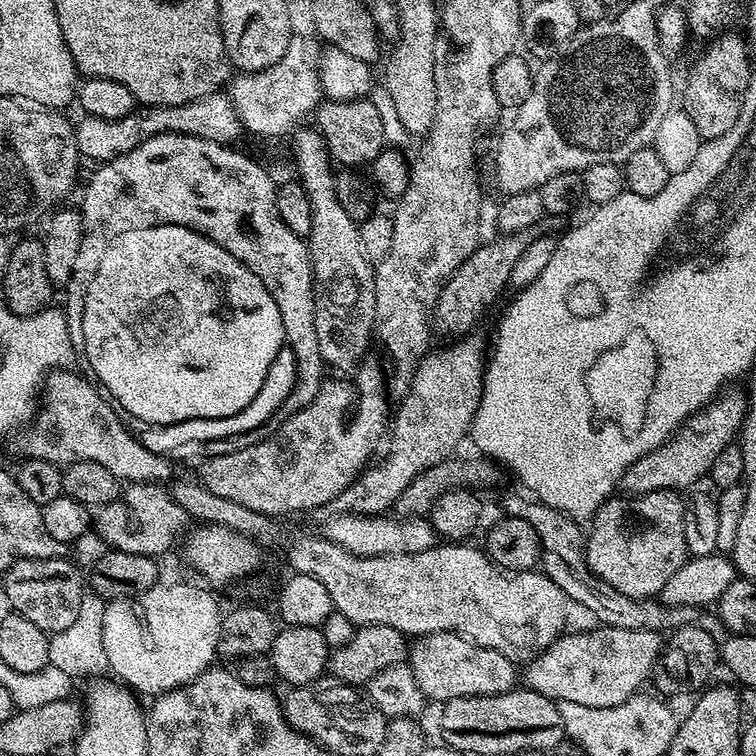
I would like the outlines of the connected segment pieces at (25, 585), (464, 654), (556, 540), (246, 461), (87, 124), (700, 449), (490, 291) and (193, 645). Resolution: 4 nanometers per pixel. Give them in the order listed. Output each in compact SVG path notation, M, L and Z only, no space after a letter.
M68 558L19 560L3 573L4 596L12 603L11 611L22 618L30 618L30 622L34 622L38 630L49 634L61 632L74 623L74 618L78 618L78 606L82 606L86 580L82 572L80 576L79 571L81 569Z
M432 632L411 641L406 663L411 668L422 694L429 701L443 702L467 696L497 696L517 687L517 665L498 650L483 648L457 632Z
M512 494L508 497L505 498L504 500L504 512L507 513L507 515L512 516L512 517L522 517L522 519L526 522L530 522L531 526L534 527L535 532L539 536L540 540L540 548L541 548L541 569L543 570L543 573L558 586L560 591L565 595L565 597L572 603L572 601L580 604L582 607L586 608L590 613L594 614L599 620L597 620L603 627L609 627L609 628L616 628L616 629L650 629L652 631L665 631L664 628L668 628L667 630L675 630L677 628L683 628L687 624L692 624L695 623L699 617L697 612L699 612L693 605L671 605L671 606L663 606L659 601L656 601L655 599L652 598L645 598L642 600L638 599L632 599L628 595L620 594L618 593L618 590L614 590L612 586L610 586L608 583L602 582L601 579L598 579L596 575L593 574L592 571L589 570L588 566L588 559L587 559L587 553L586 553L586 546L584 543L584 534L583 531L580 532L579 528L581 528L578 524L577 521L569 519L568 516L563 515L560 511L554 510L553 507L546 506L544 503L533 500L530 498L527 498L526 500L522 495L520 494Z
M361 363L355 369L351 377L352 384L348 378L325 379L314 399L299 408L293 416L284 416L281 424L269 436L264 436L261 440L253 439L244 447L234 448L231 452L220 452L207 457L200 468L199 483L203 484L206 490L210 490L210 494L230 498L230 502L239 502L250 510L258 510L262 514L277 518L283 518L290 512L311 513L330 502L330 498L338 498L338 494L342 494L342 490L353 484L357 476L364 471L373 459L372 451L375 450L376 443L386 436L386 376L384 380L379 366L368 363Z
M223 91L212 92L208 96L198 98L194 102L186 102L182 106L158 106L157 108L140 106L135 112L126 114L126 118L111 120L81 115L75 121L76 145L85 161L107 162L122 154L130 154L142 142L167 132L181 132L187 136L197 136L207 140L236 142L242 135L242 125L234 110L232 100Z
M743 391L728 392L716 397L699 412L688 417L674 435L662 446L650 450L638 462L634 462L622 474L619 487L629 496L641 496L647 492L685 490L691 484L707 477L714 466L714 458L726 450L728 444L737 439L741 431L748 402Z
M545 214L541 220L534 222L534 226L526 226L526 230L505 232L481 242L474 250L474 254L470 254L470 258L466 258L466 262L462 262L462 266L454 270L454 274L440 291L436 308L432 311L435 335L452 336L448 338L467 337L471 333L468 331L487 314L488 307L499 296L504 284L506 288L511 281L512 271L518 263L522 250L526 250L526 246L530 246L530 242L538 238L556 236L561 231L560 224L562 224L561 217Z
M165 582L157 583L156 586L151 587L150 590L144 591L137 597L109 601L104 608L102 620L102 646L106 652L108 669L122 684L141 695L143 695L143 693L150 694L149 696L163 695L176 688L184 687L193 681L194 678L200 676L205 669L213 665L213 662L215 661L213 658L217 657L219 651L223 611L222 607L220 608L217 600L213 596L215 593L211 589L200 584L197 584L198 586L196 586L194 584L184 584L182 582L178 584L164 583Z

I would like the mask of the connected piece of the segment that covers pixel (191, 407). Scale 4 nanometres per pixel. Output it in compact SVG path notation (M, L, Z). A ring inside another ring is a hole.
M159 224L142 230L124 232L101 251L98 270L88 283L84 299L82 338L84 339L82 351L88 359L89 366L92 367L93 374L100 379L99 387L125 413L128 411L134 421L150 424L174 424L186 422L187 419L218 419L237 414L242 410L242 406L251 404L254 396L261 389L262 382L266 381L267 371L270 370L275 356L286 344L278 305L271 296L270 290L258 278L258 274L254 274L243 262L234 258L234 254L227 252L209 236L177 224Z

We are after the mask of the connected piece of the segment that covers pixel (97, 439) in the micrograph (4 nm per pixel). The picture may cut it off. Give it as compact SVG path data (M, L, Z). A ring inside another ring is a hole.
M72 370L53 371L46 384L42 407L27 429L28 441L24 448L28 452L25 453L31 459L61 466L74 462L98 462L98 466L106 466L106 470L122 482L151 484L171 481L174 473L167 458L144 448L145 441L133 429L131 432L120 421L119 415L121 413L105 399L99 387L91 388Z

